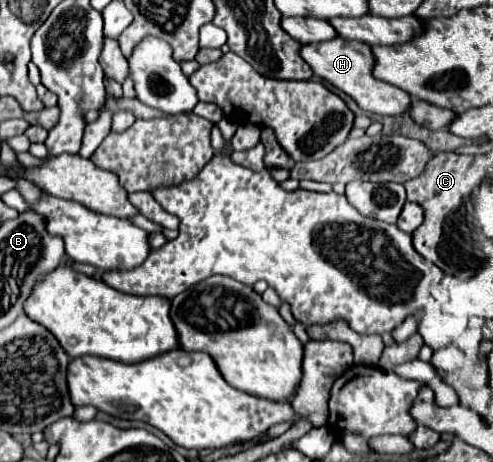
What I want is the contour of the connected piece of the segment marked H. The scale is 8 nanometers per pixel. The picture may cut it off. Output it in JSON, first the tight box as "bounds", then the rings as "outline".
{"bounds":[301,37,411,115],"outline":[[[341,37],[333,41],[325,41],[325,43],[309,43],[301,47],[301,57],[311,65],[317,77],[329,81],[331,85],[335,85],[337,89],[353,97],[363,111],[369,111],[375,115],[405,115],[407,107],[411,105],[411,97],[407,95],[407,91],[401,91],[399,87],[393,87],[391,83],[385,83],[373,77],[375,59],[373,59],[371,47],[365,43],[345,41]]]}

